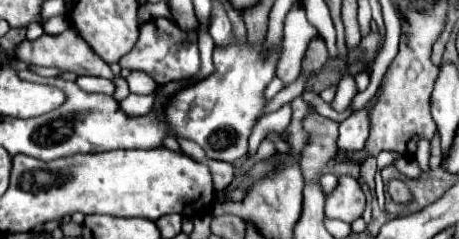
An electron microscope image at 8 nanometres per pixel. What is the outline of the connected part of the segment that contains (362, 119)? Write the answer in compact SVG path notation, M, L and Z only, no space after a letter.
M374 99L358 113L352 113L348 119L340 123L338 149L342 151L358 151L364 147L368 139L368 111L374 105Z

